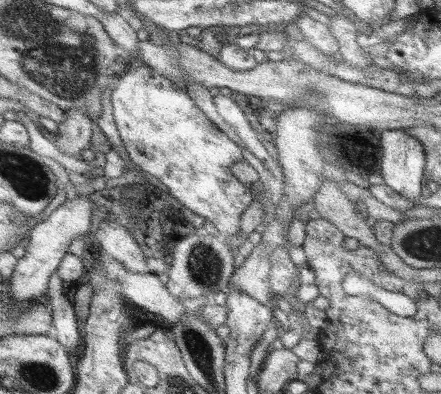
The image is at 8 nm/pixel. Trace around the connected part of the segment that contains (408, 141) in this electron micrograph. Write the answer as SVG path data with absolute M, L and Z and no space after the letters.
M391 128L379 130L381 138L381 178L391 190L421 202L419 188L423 186L421 178L425 170L425 150L417 138L407 134L407 130Z

